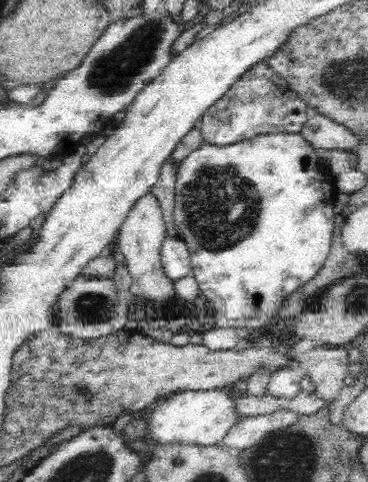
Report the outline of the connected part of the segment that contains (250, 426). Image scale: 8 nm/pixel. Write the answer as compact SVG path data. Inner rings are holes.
M279 408L254 417L245 417L237 421L225 435L222 444L235 450L245 450L256 446L269 433L294 425L301 414L290 408Z

